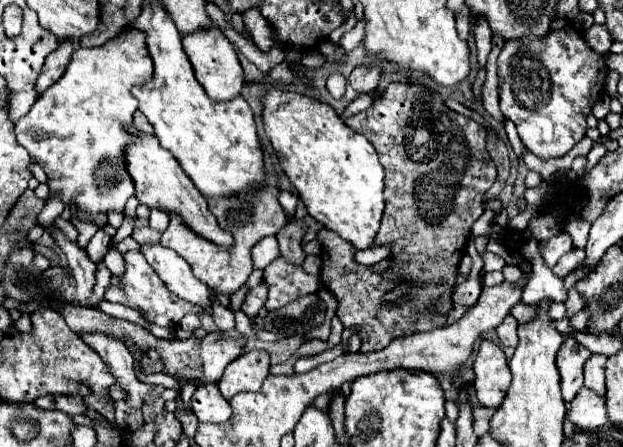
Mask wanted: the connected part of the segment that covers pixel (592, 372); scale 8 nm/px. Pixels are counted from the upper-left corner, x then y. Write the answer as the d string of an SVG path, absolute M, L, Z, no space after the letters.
M591 355L585 363L585 387L605 395L605 355Z

